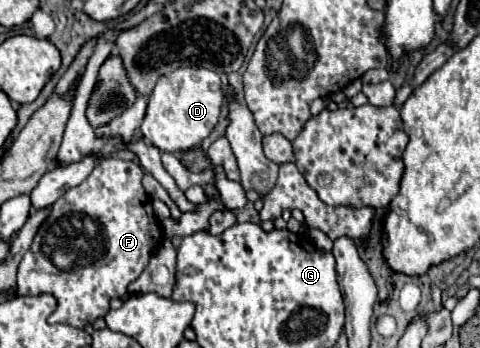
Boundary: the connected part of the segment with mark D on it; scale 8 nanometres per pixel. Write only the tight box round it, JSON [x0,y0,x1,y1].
[142,67,224,153]

